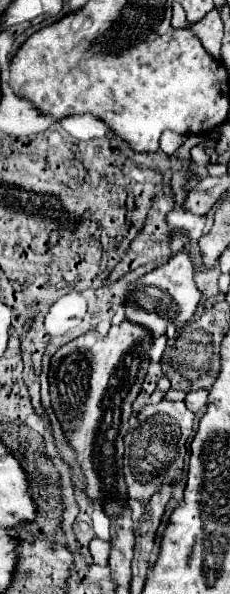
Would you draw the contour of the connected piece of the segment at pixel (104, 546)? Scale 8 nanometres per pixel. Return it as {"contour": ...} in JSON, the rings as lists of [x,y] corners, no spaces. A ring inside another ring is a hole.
{"contour":[[[93,539],[93,541],[89,543],[89,549],[91,549],[93,563],[97,563],[97,565],[101,565],[101,567],[107,567],[111,543],[109,543],[109,541],[101,541],[101,539]]]}

